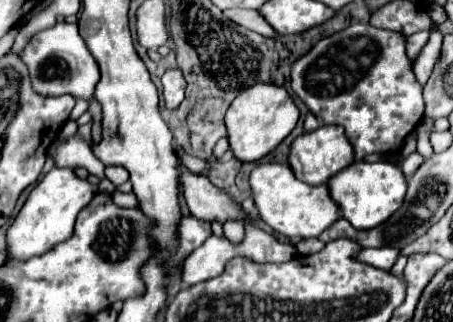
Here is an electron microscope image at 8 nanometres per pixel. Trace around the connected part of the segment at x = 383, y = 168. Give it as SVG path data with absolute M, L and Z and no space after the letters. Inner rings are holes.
M355 162L341 170L337 176L329 180L331 196L341 208L341 216L351 222L357 230L371 230L383 224L395 210L403 206L405 192L407 192L407 178L401 172L399 164L393 162Z

